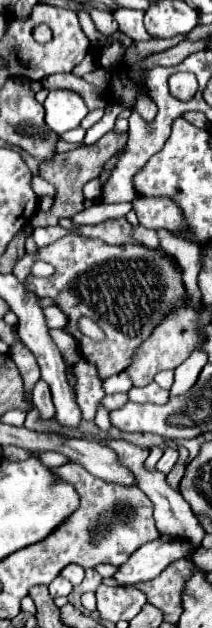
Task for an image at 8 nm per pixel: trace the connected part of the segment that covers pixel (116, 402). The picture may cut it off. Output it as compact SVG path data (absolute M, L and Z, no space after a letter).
M115 393L115 395L105 395L105 397L101 399L101 405L103 405L105 409L113 411L113 409L121 407L125 401L127 401L127 399L125 399L125 395L123 395L123 393Z

